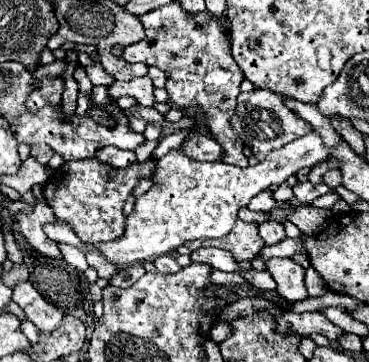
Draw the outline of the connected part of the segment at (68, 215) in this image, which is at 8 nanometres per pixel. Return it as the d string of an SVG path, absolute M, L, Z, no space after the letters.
M98 158L64 162L62 168L50 176L44 188L44 196L50 208L54 210L54 214L66 224L70 224L74 234L82 242L110 242L124 234L126 216L122 214L122 206L128 194L132 192L140 176L152 176L154 170L156 170L156 160L136 162L120 170L110 168Z

